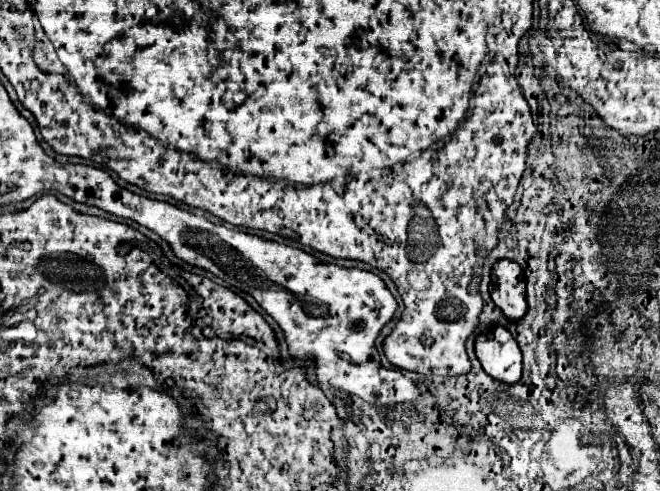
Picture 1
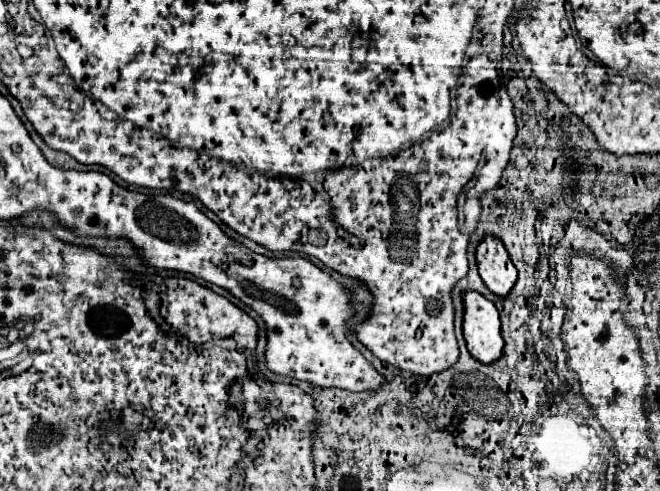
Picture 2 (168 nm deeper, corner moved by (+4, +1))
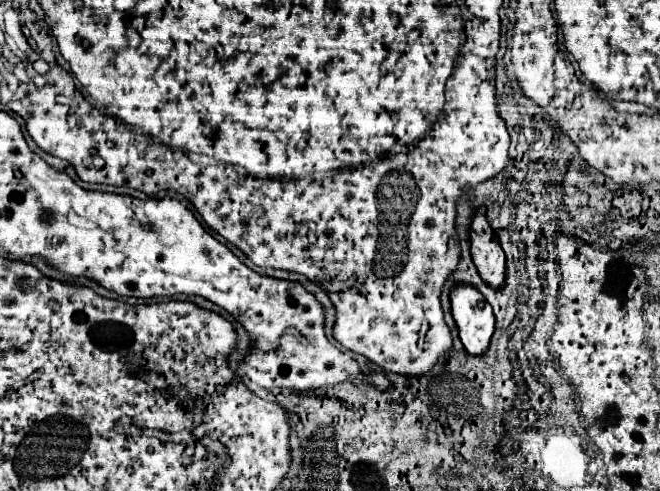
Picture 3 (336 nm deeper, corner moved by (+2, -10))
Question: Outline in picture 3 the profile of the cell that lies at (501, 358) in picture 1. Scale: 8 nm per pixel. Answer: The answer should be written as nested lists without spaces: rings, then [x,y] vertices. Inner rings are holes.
[[[469,283],[451,289],[451,315],[459,329],[459,339],[469,355],[483,355],[495,331],[495,317],[485,297]]]

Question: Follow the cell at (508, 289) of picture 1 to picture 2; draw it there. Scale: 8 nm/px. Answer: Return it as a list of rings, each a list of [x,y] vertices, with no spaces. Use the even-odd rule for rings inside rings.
[[[487,236],[477,248],[477,266],[485,286],[499,298],[509,296],[517,282],[517,268],[513,266],[501,240]]]

